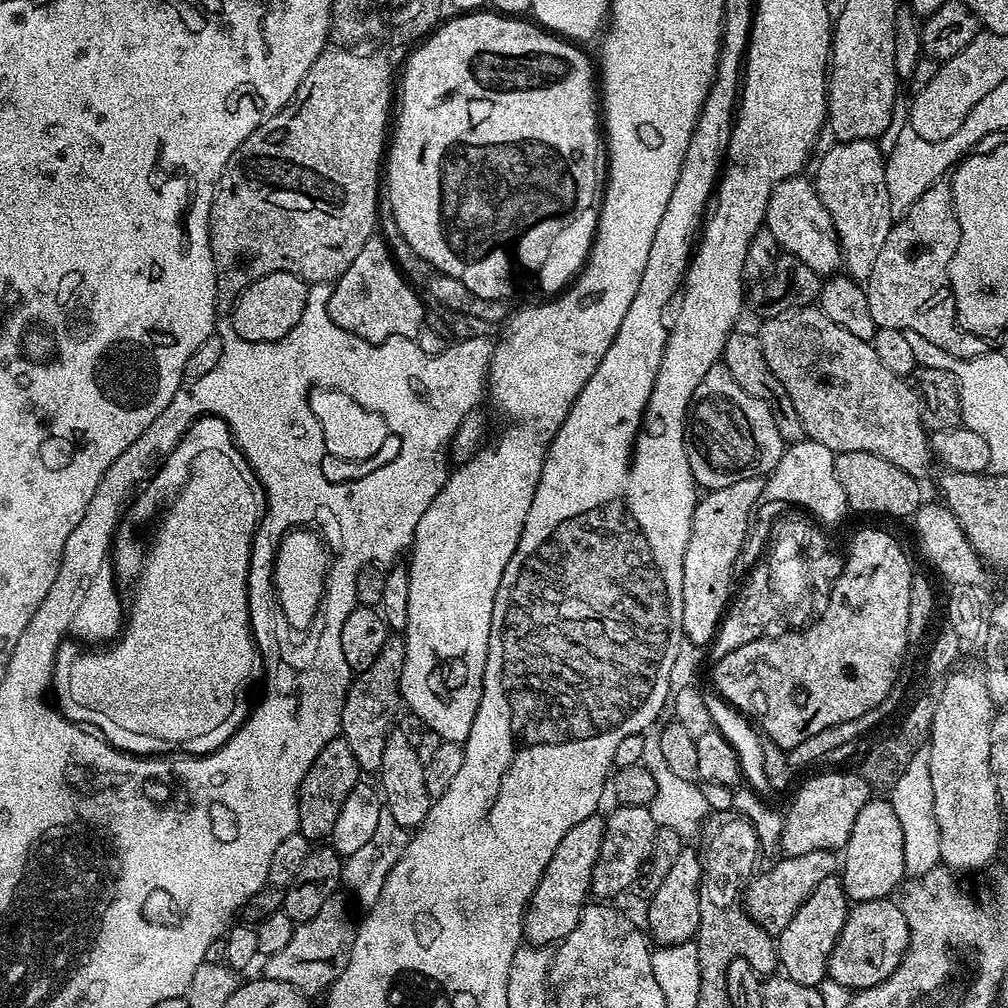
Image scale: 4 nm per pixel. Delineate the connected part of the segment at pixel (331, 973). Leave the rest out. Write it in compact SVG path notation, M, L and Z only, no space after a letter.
M340 894L331 896L326 906L322 906L322 910L318 910L318 914L314 914L310 922L297 924L294 938L290 938L290 943L283 950L266 957L263 961L263 975L267 979L286 982L308 998L327 993L338 978L338 974L346 970L346 962L350 962L350 950L356 937L357 921L352 920L353 909L349 901L347 899L344 901L342 896Z

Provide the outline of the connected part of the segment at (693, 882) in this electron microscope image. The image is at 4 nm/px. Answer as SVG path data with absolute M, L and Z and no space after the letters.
M692 846L681 847L670 874L651 893L652 901L648 904L648 924L646 932L651 943L656 946L680 944L691 941L700 928L700 901L702 885L705 883L704 867L699 851Z

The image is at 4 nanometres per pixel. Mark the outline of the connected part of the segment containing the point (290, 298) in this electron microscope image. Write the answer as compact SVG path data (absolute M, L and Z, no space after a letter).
M275 272L258 278L232 305L230 309L231 330L237 331L242 339L253 344L274 342L285 338L290 330L298 325L302 310L306 310L309 287L308 281L289 272Z

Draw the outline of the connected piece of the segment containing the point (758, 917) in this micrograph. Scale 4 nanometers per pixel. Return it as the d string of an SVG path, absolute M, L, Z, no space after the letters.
M831 848L826 850L810 850L810 854L798 854L797 856L784 856L773 866L769 872L753 875L744 889L742 897L743 907L752 919L762 930L778 934L786 930L786 922L794 918L798 906L810 898L814 886L822 882L824 878L837 875L838 856Z

